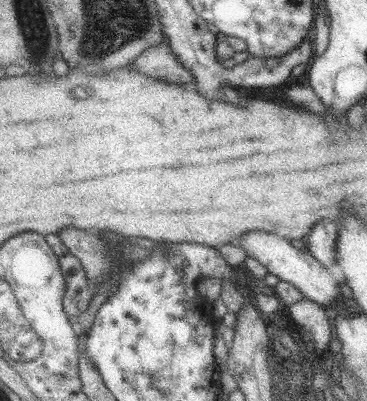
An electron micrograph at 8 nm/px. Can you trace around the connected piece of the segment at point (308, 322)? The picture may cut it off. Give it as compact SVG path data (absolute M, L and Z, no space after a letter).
M308 299L300 300L290 306L290 315L292 320L300 324L303 332L312 334L315 340L314 346L318 346L320 350L327 348L334 334L332 326L329 325L332 318L326 316L324 305Z

